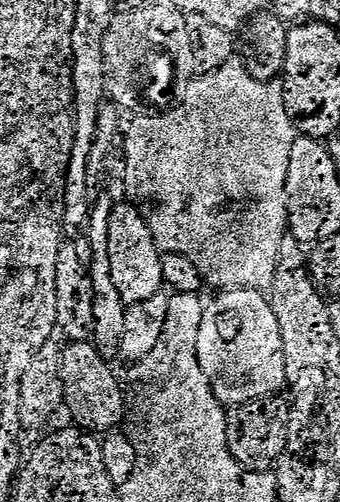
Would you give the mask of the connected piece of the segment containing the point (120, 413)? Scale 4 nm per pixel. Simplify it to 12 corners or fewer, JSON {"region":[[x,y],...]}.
{"region":[[95,346],[60,356],[64,406],[77,428],[112,431],[126,391]]}

